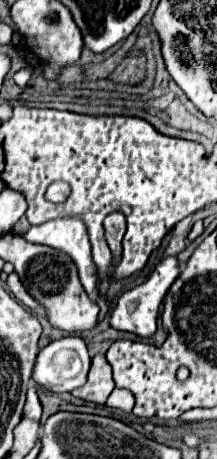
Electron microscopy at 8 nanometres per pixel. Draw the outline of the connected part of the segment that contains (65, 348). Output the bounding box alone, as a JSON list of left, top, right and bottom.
[32,335,90,393]

